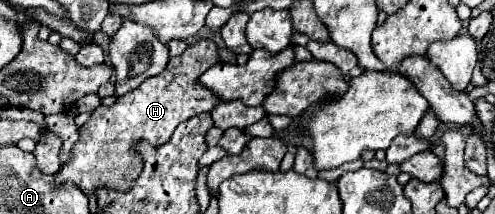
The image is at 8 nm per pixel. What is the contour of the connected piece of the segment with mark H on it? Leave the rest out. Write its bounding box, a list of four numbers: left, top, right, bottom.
[55,40,219,196]

